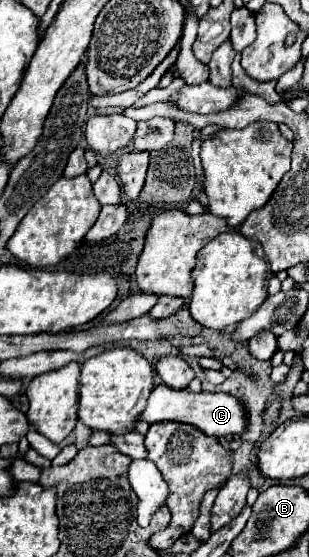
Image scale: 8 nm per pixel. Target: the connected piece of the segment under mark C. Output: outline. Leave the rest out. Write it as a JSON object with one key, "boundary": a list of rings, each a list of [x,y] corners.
{"boundary":[[[156,386],[148,398],[148,406],[142,412],[142,420],[154,424],[162,420],[174,420],[198,426],[208,436],[236,436],[242,434],[248,426],[248,412],[238,396],[226,392],[190,392],[190,390],[174,390],[170,386]]]}

